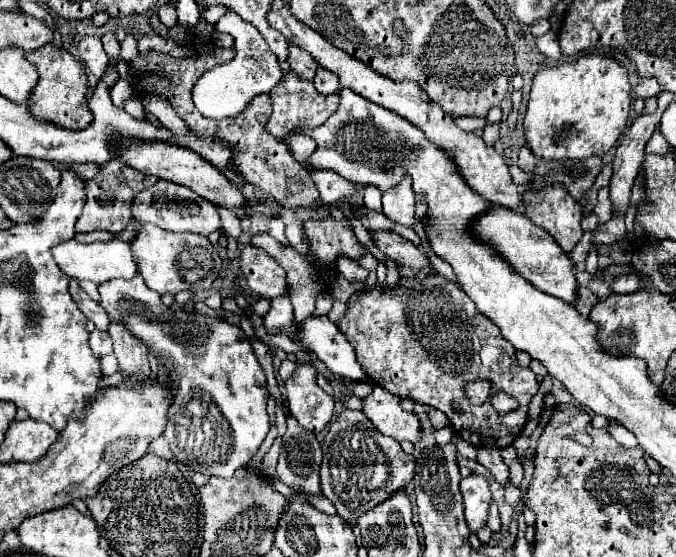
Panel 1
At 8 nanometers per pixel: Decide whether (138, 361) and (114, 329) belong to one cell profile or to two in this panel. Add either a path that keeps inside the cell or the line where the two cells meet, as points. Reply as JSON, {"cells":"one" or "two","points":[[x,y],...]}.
{"cells":"one","points":[[123,347]]}

